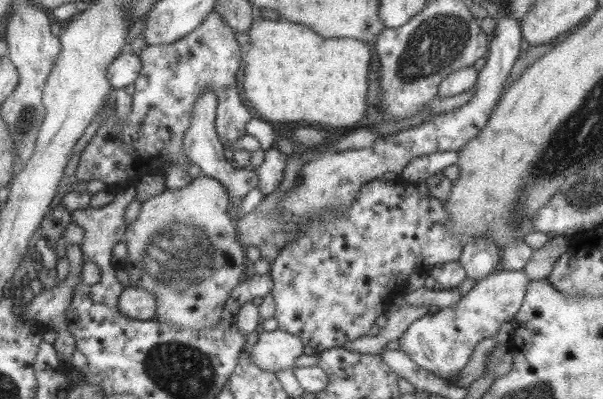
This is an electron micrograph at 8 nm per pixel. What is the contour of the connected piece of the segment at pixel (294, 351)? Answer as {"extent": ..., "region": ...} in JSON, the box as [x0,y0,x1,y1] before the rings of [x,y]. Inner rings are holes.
{"extent":[245,330,304,372],"region":[[[284,330],[262,331],[254,346],[245,348],[250,359],[268,372],[278,369],[293,369],[294,361],[302,354],[304,345],[300,339]]]}

